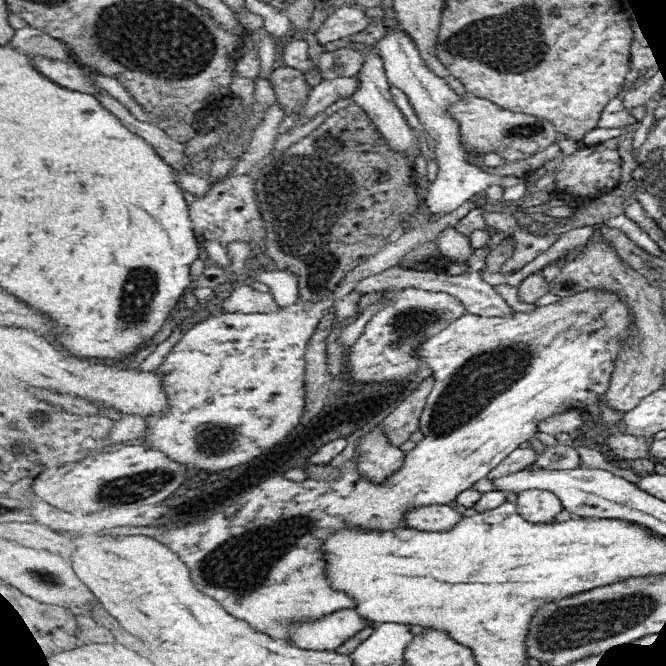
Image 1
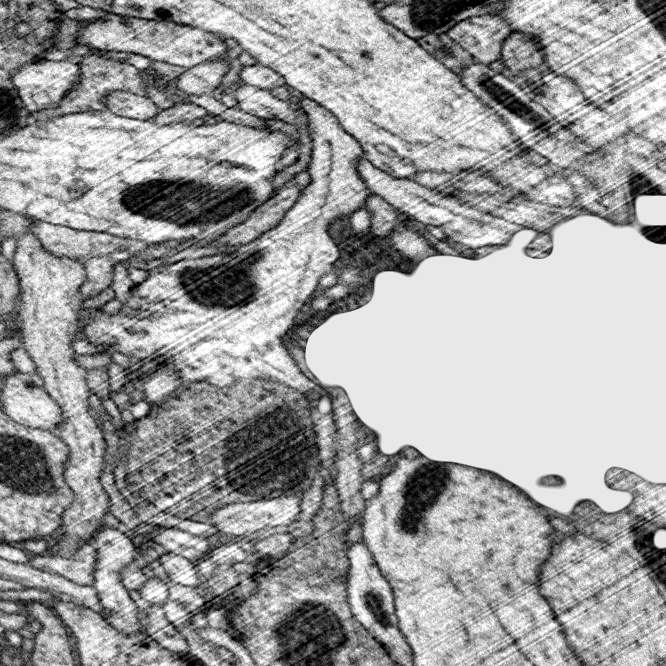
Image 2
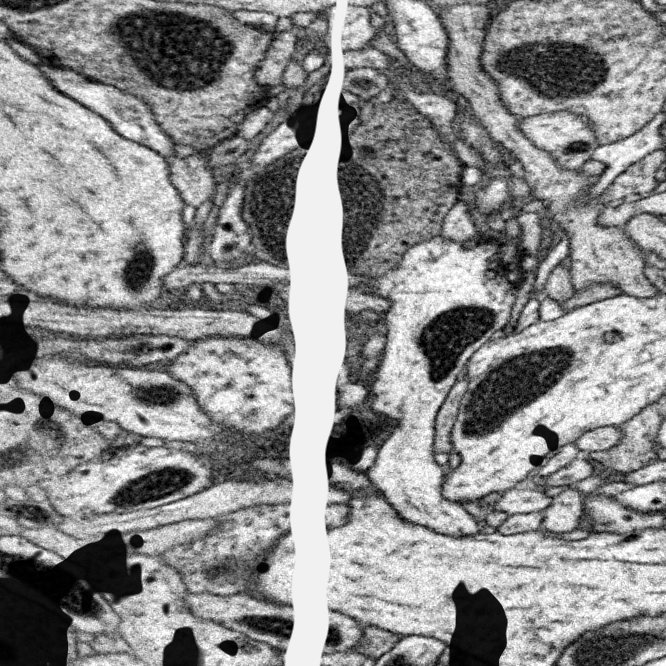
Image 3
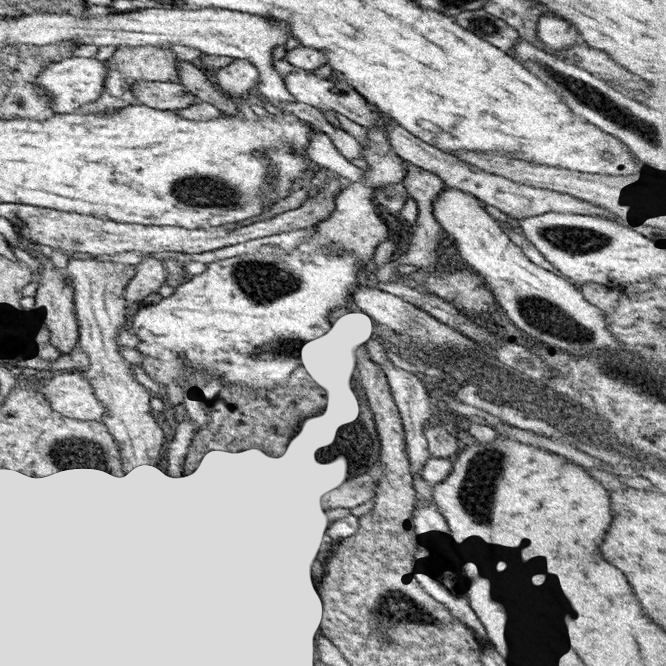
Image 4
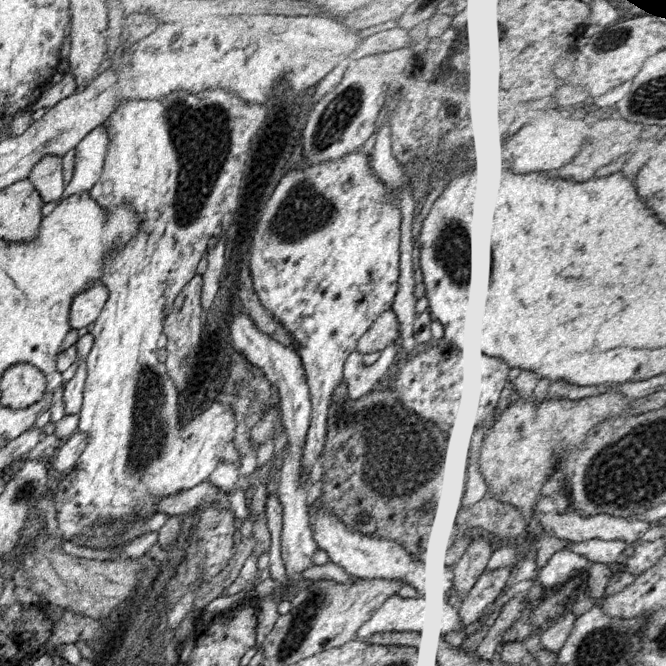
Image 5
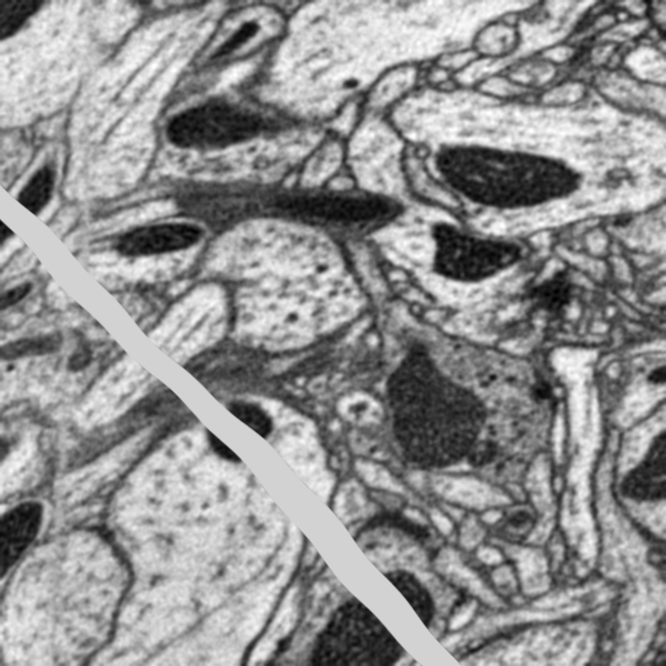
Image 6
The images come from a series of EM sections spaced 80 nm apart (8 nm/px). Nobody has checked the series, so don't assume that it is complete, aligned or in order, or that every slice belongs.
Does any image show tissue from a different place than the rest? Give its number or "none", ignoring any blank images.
none

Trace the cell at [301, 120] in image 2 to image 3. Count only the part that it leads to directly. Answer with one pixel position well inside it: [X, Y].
[512, 499]

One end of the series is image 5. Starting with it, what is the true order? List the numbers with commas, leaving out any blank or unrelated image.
5, 1, 6, 3, 2, 4

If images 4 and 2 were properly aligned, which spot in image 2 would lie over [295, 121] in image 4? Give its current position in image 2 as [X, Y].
[252, 137]

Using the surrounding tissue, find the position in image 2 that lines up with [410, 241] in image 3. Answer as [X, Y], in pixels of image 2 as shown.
[223, 382]

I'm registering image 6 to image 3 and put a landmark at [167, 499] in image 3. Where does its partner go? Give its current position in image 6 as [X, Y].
[175, 221]

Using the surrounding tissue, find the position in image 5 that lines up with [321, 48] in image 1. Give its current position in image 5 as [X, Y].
[514, 574]

